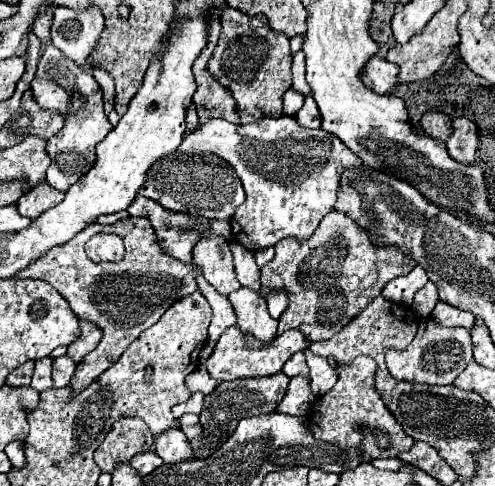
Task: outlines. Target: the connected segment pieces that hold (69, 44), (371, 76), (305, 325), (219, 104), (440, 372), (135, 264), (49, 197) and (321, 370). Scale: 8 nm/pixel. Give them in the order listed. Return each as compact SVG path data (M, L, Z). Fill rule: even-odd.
M56 7L52 21L52 45L76 65L84 65L84 61L88 61L88 57L96 51L102 29L104 17L98 7L90 7L86 11Z
M372 57L364 67L364 83L376 93L392 93L392 89L398 85L398 73L398 65L392 65L382 57Z
M340 211L328 213L310 239L298 241L288 237L278 241L274 249L274 259L262 267L260 297L284 289L288 293L288 307L280 317L278 335L286 329L298 329L310 341L334 337L380 295L390 279L408 275L416 265L414 259L404 255L398 247L374 247L366 231ZM336 265L340 265L338 275Z
M212 17L212 21L208 21L208 45L204 47L204 53L200 53L200 57L194 61L194 67L192 67L196 85L198 85L194 93L194 105L196 105L196 113L200 121L220 117L238 125L240 117L236 113L232 93L224 85L216 83L212 73L208 73L208 61L218 43L220 29L222 29L220 17Z
M426 317L418 325L418 333L414 341L404 351L388 349L386 365L398 381L408 383L424 383L424 385L450 385L456 375L464 371L464 367L474 361L472 357L472 337L468 337L468 329L464 327L442 327L432 317Z
M128 217L114 225L88 225L84 231L76 233L72 241L50 249L44 257L40 257L30 267L22 269L16 277L48 281L70 303L78 317L92 321L102 331L102 341L76 367L76 373L70 381L74 393L78 393L112 363L116 363L118 357L128 349L128 345L136 341L144 329L148 329L162 317L168 305L172 305L184 295L194 293L198 289L198 273L200 271L196 269L196 265L184 265L182 261L162 253L148 219ZM96 231L110 231L124 239L126 255L120 263L94 263L92 259L88 259L88 255L84 253L84 243L92 235L96 235Z
M40 183L32 191L28 191L24 197L20 197L16 207L24 217L30 217L34 221L34 217L40 217L40 213L58 205L62 199L64 199L62 191L54 189L48 183Z
M306 349L306 359L308 359L310 375L312 375L312 393L314 395L324 395L326 391L330 391L336 384L338 365L332 357L328 357L327 359L316 357L310 349ZM328 362L336 370L336 373L328 365Z

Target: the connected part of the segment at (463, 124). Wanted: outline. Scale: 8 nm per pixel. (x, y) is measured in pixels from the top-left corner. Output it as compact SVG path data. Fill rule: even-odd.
M458 117L452 121L452 133L446 141L448 153L462 163L474 163L476 151L478 151L478 131L476 125L466 119Z

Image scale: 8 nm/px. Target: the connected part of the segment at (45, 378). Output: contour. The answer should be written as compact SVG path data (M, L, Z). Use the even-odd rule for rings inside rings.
M44 357L36 361L36 369L32 375L32 387L40 393L44 389L52 389L52 357Z

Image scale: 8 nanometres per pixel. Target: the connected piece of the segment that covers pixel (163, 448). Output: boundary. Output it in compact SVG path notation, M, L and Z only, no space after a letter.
M172 427L158 435L156 455L162 457L164 463L180 463L192 457L192 445L180 427Z

